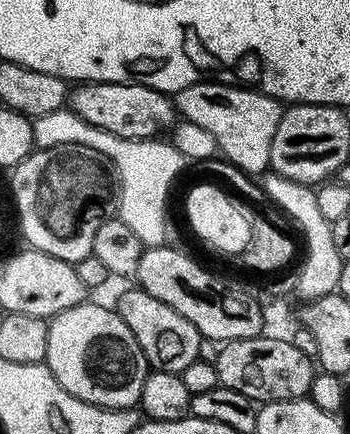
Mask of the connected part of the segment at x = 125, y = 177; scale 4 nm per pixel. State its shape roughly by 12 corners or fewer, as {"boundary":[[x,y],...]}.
{"boundary":[[71,107],[35,117],[36,148],[90,146],[118,177],[119,219],[165,243],[184,156],[164,138],[123,140]]}

